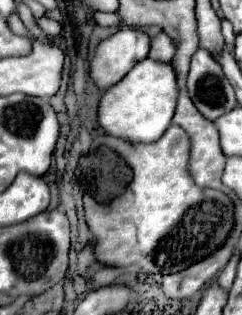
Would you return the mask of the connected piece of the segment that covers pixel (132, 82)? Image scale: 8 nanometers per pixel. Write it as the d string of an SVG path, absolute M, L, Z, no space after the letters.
M145 58L137 62L131 72L111 86L99 102L99 124L111 136L131 142L155 142L169 128L177 106L177 76L171 62L155 62Z

